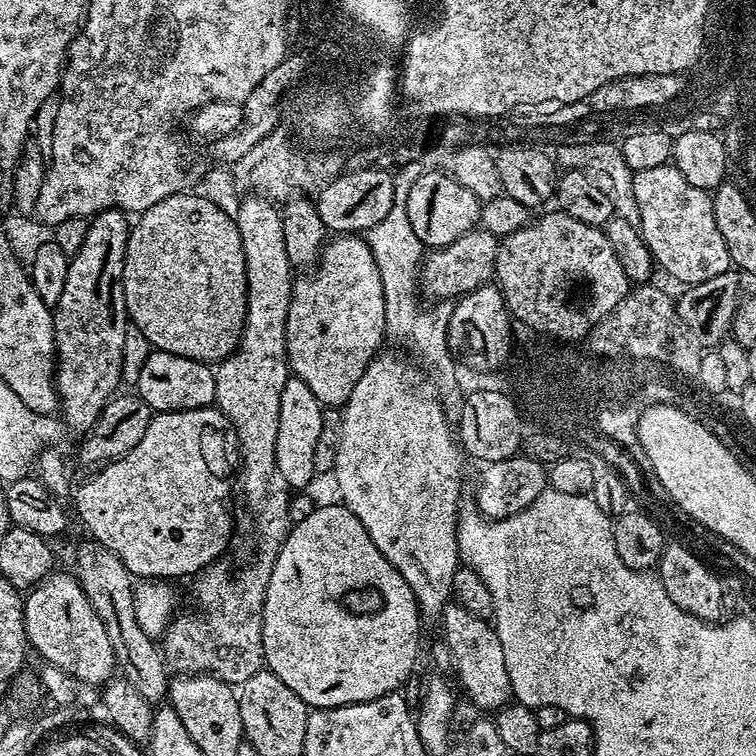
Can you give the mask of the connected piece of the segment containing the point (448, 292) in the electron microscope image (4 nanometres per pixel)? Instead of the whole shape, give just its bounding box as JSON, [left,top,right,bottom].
[419,226,498,301]

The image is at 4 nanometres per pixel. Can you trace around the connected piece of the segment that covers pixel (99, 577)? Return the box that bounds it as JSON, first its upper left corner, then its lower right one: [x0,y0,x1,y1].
[74,538,170,706]

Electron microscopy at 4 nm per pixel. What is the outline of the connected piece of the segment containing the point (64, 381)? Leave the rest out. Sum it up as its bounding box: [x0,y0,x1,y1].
[52,208,130,434]

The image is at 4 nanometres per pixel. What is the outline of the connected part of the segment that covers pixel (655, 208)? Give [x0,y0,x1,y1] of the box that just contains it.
[631,162,733,286]

